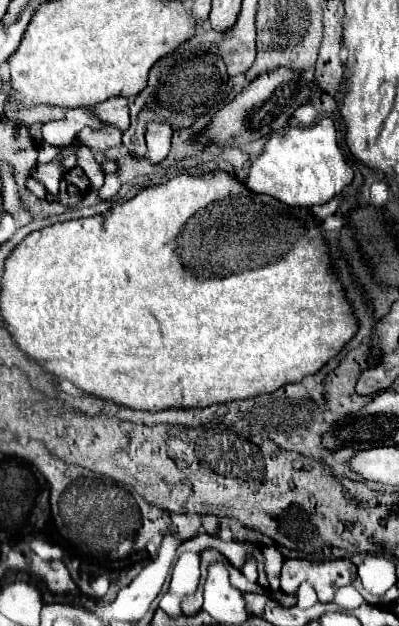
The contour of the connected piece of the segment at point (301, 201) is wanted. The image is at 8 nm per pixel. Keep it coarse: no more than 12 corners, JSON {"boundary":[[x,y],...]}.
{"boundary":[[323,118],[273,134],[245,186],[289,208],[333,200],[353,170]]}

